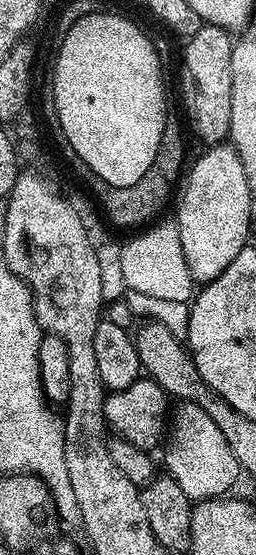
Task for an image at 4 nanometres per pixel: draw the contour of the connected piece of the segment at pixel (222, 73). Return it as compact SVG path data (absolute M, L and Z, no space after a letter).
M203 24L196 35L186 42L186 50L182 53L182 101L186 104L186 113L190 116L190 125L200 140L206 141L207 146L221 145L230 136L230 120L232 119L232 51L234 41L227 30L218 25Z

